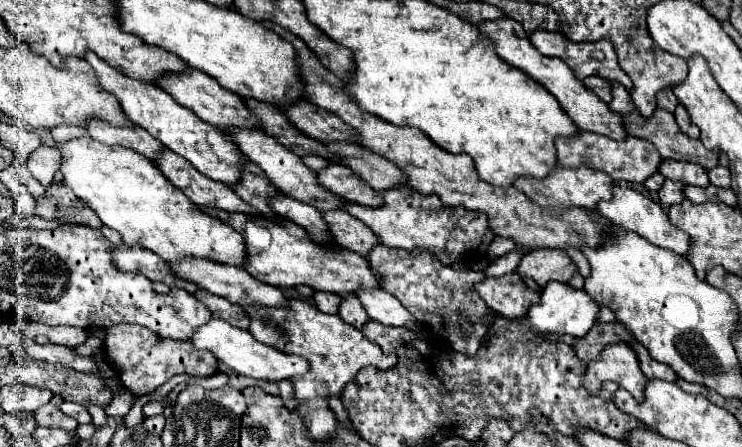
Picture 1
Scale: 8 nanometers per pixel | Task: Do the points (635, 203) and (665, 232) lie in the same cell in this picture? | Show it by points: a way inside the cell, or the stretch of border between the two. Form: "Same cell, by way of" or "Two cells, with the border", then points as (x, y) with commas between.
Same cell, by way of (648, 220)

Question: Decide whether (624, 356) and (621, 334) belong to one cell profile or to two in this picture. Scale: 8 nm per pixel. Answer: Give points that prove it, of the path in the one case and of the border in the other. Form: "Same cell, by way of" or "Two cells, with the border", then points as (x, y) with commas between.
Two cells, with the border (586, 364), (600, 359), (601, 351), (610, 344), (626, 343), (631, 345)

